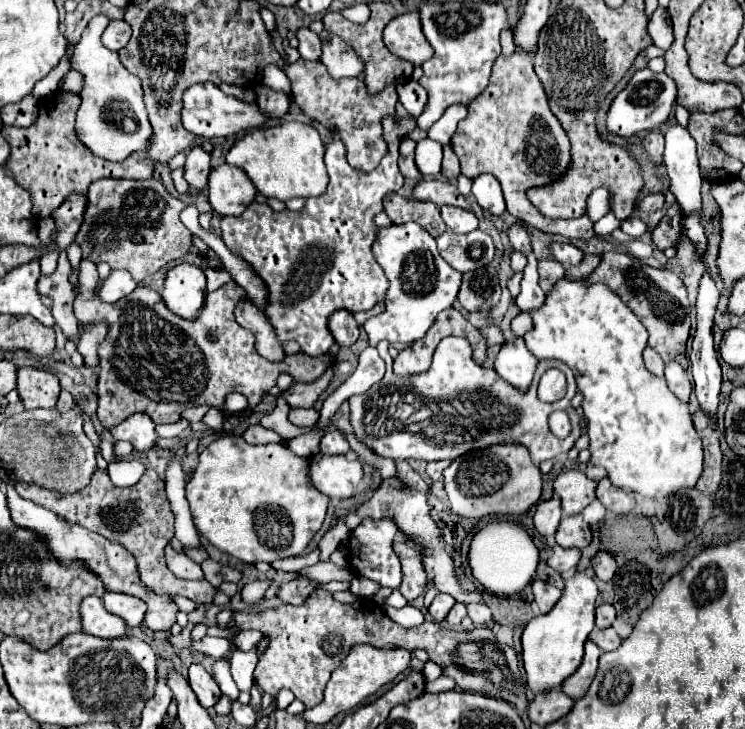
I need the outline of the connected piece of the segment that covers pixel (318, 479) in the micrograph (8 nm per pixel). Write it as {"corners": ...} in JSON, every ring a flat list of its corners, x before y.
{"corners":[[318,454,312,458,310,476,314,486,330,498,352,498,364,478,362,462,350,456]]}

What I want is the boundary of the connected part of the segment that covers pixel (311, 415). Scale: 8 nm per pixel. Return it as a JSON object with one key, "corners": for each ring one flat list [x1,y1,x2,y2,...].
{"corners":[[308,408,308,410,290,410,288,414,288,420,296,426,312,426,316,420,318,420,318,410,314,408]]}

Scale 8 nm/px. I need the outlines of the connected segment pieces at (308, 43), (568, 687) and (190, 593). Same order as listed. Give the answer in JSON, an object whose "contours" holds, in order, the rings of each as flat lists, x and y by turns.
{"contours":[[[298,28,296,38,300,40,300,56,304,60,318,60,320,58,320,38,318,34,310,32,308,28]],[[588,640,580,668,578,668,570,678,566,678,564,684,562,684,562,690,564,690,570,698,578,700,578,698,582,698,582,696,586,694,586,690,588,690,588,686,590,686,594,674,596,674,600,654,602,654,600,648,598,648,594,642]],[[96,470,90,486,78,494,54,494,50,490,28,486,22,482,16,484,16,492,22,498,28,498,28,500,36,502,38,506,44,506,44,508,60,514,64,520,68,520,72,524,88,526,92,532,98,532,98,534,106,536,108,540,114,540,114,542,126,546,132,552,132,556,136,558,142,582,156,594,180,594,194,602,204,602,204,604,212,602,214,586,210,586,208,580,196,580,196,582,180,580,180,578,172,576,172,572,166,568,164,548,170,542,170,538,174,536,174,516,172,516,172,510,170,510,166,492,164,492,164,480,158,478,158,474,154,470,146,470,144,476,140,478,140,482,130,488,114,486,106,472]]]}

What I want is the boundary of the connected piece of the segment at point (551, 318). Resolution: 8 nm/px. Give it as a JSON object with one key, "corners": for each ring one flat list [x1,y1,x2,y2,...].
{"corners":[[560,278,546,294,544,306,530,312,532,330,524,334,528,350,538,358,558,358,576,376,578,390,584,396,582,410,588,418,590,436,590,464,602,466,608,472,612,486,644,498,664,498,678,494,682,488,694,488,702,476,702,442,694,430,688,404,680,402,666,386,664,378,652,376,644,362,642,352,648,342,648,332,636,320,632,310,624,308,620,296,612,294,604,284,588,284,588,278]]}

